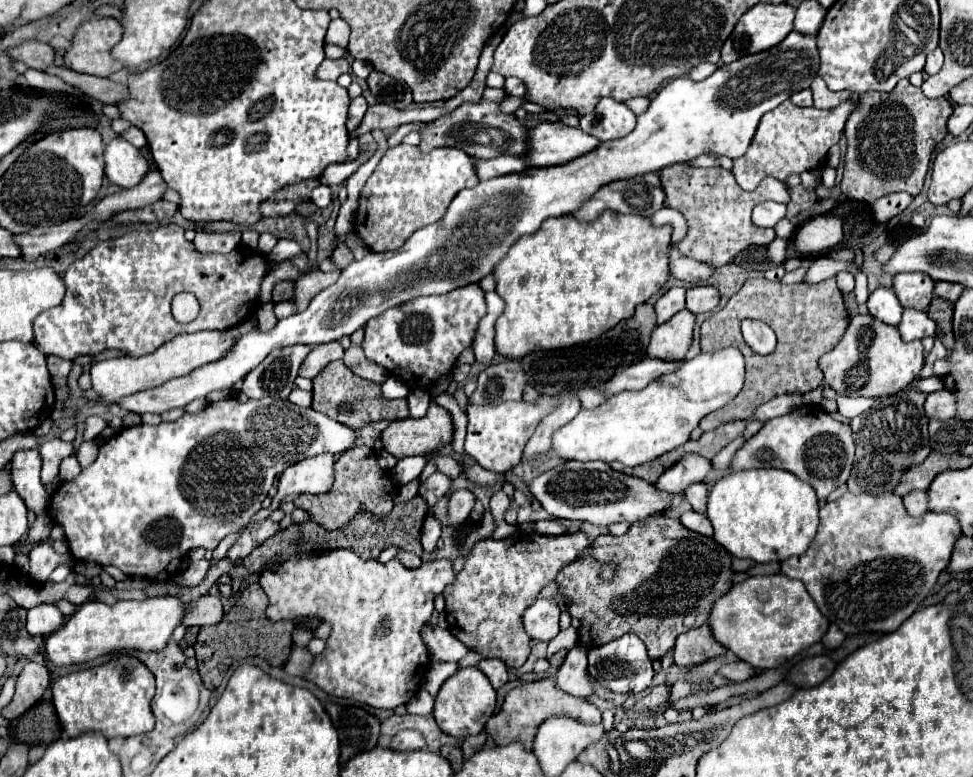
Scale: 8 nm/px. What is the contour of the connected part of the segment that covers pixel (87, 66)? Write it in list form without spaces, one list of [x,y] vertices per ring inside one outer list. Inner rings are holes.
[[[91,18],[83,22],[63,56],[65,66],[93,76],[109,76],[121,70],[121,64],[109,56],[109,50],[121,40],[121,34],[123,28],[115,18]]]

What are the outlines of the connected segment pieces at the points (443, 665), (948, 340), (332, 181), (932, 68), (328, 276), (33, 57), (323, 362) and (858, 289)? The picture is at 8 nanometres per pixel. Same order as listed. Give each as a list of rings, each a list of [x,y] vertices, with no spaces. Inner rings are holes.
[[[431,662],[427,676],[425,676],[425,682],[423,682],[423,688],[431,696],[435,696],[439,692],[439,688],[443,686],[443,682],[447,678],[451,678],[457,670],[459,670],[459,666],[455,662]]]
[[[933,298],[929,304],[927,314],[937,322],[937,338],[943,342],[947,350],[953,348],[953,330],[951,330],[951,318],[953,318],[953,302],[947,302],[943,298]]]
[[[361,152],[353,162],[331,164],[331,166],[323,172],[323,176],[319,178],[319,182],[321,182],[321,184],[327,184],[327,186],[339,186],[339,184],[347,182],[349,176],[351,176],[353,172],[357,172],[357,168],[359,168],[361,164],[365,164],[373,154],[375,154],[375,152]]]
[[[935,48],[929,56],[927,56],[927,64],[925,64],[925,72],[931,76],[931,74],[937,74],[943,66],[943,52],[941,48]]]
[[[311,270],[309,274],[303,276],[301,282],[295,282],[295,296],[293,302],[297,306],[297,312],[303,312],[311,298],[321,292],[321,284],[335,284],[339,278],[339,272],[321,272],[321,270]]]
[[[25,40],[23,44],[9,48],[7,54],[11,56],[11,60],[19,60],[35,70],[45,70],[47,66],[51,66],[53,56],[55,56],[53,48],[45,42],[39,42],[39,40]]]
[[[339,342],[315,346],[307,354],[307,358],[303,360],[303,364],[299,368],[299,376],[303,376],[303,378],[315,378],[329,362],[341,360],[341,358],[343,358],[343,346]]]
[[[859,271],[857,274],[855,274],[854,294],[855,294],[856,300],[859,304],[866,303],[867,299],[869,297],[869,294],[870,294],[868,291],[867,277],[861,271]]]

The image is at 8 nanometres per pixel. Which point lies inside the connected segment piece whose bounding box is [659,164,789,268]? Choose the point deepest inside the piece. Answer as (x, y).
(718, 213)

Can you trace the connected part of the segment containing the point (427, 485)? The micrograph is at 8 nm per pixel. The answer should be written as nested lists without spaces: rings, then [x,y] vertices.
[[[433,472],[421,486],[419,486],[419,496],[423,496],[429,504],[429,508],[433,508],[433,504],[445,496],[451,490],[451,478],[443,472]]]

